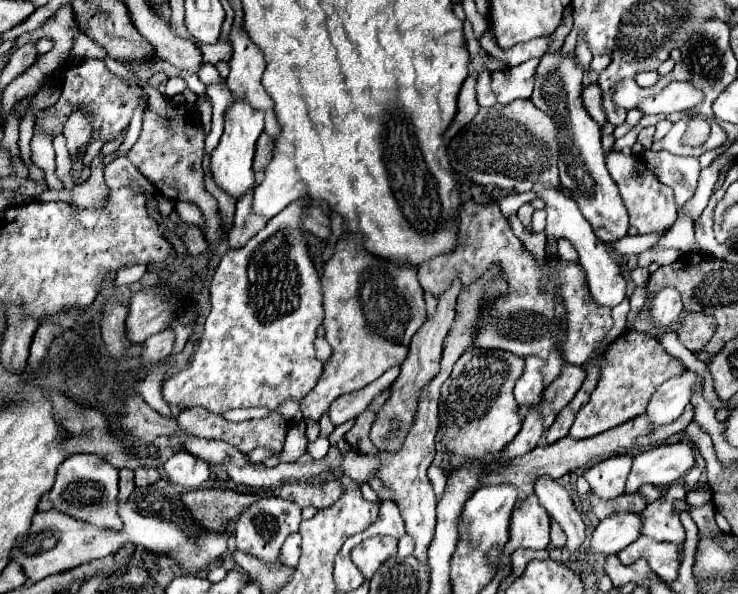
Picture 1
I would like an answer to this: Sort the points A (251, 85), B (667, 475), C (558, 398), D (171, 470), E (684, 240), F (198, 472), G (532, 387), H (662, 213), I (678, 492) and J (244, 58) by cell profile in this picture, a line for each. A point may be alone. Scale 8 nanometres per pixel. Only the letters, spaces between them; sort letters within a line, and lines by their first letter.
A J
B
C
D F
E
G
H
I

